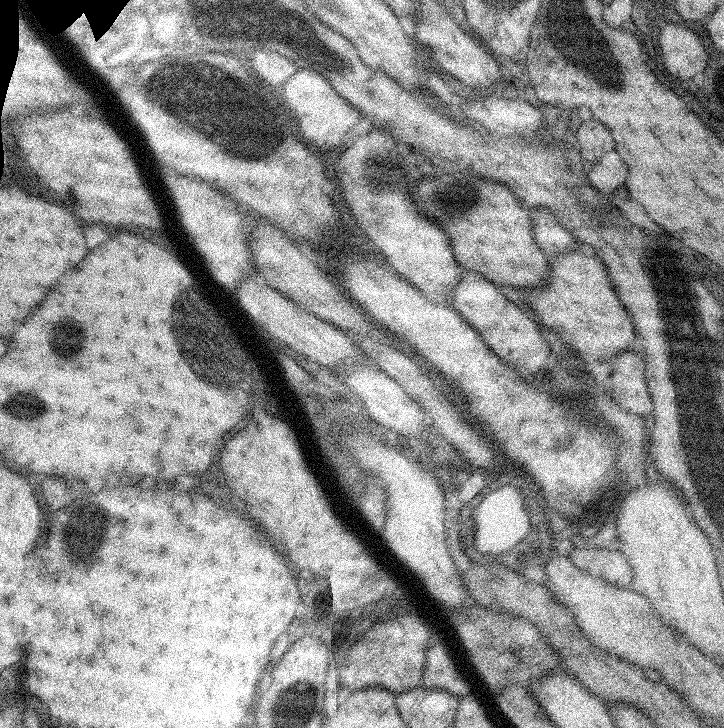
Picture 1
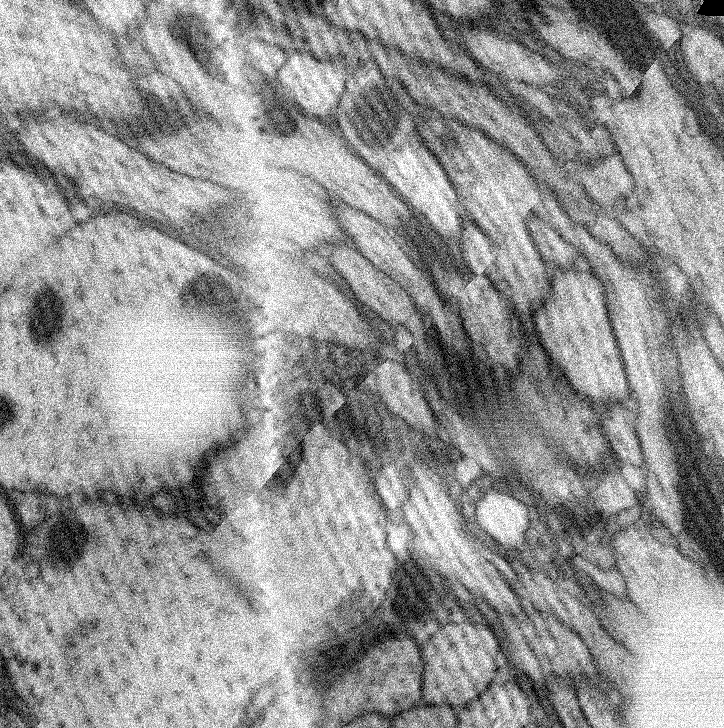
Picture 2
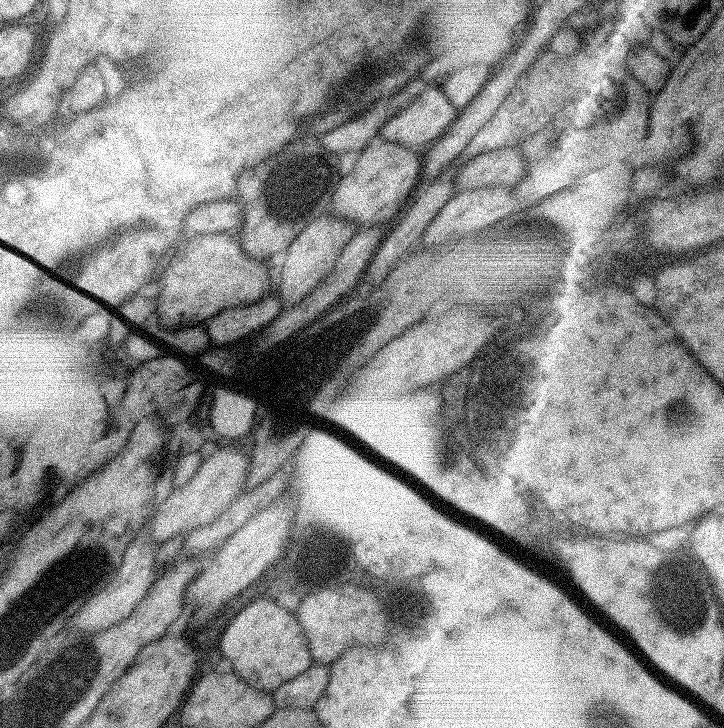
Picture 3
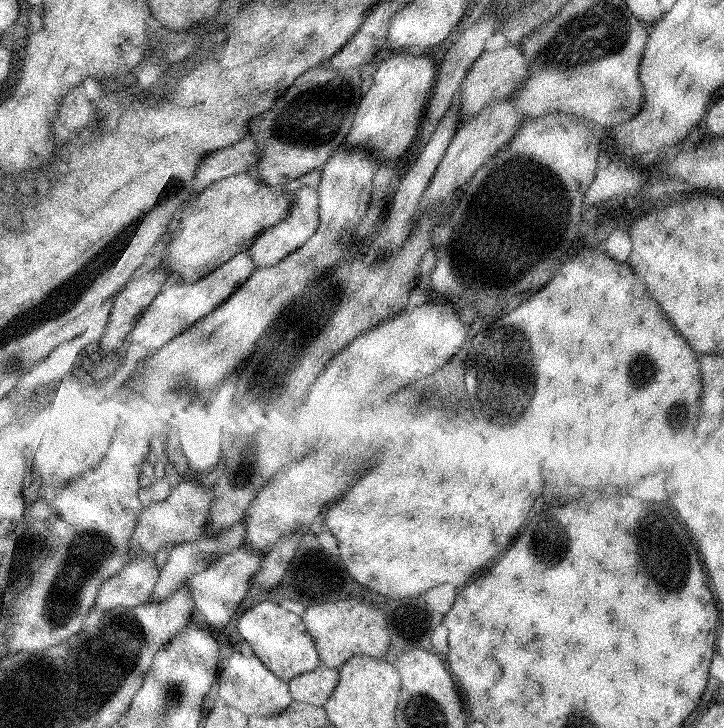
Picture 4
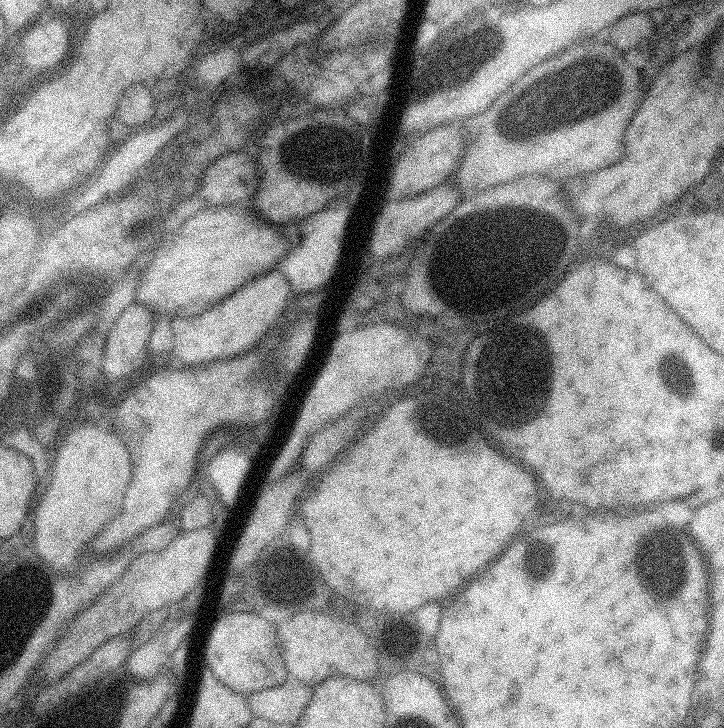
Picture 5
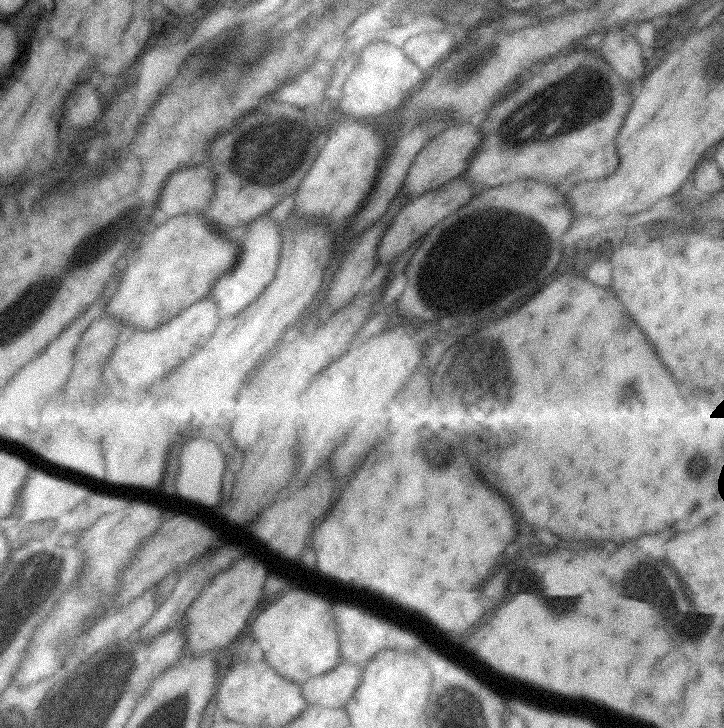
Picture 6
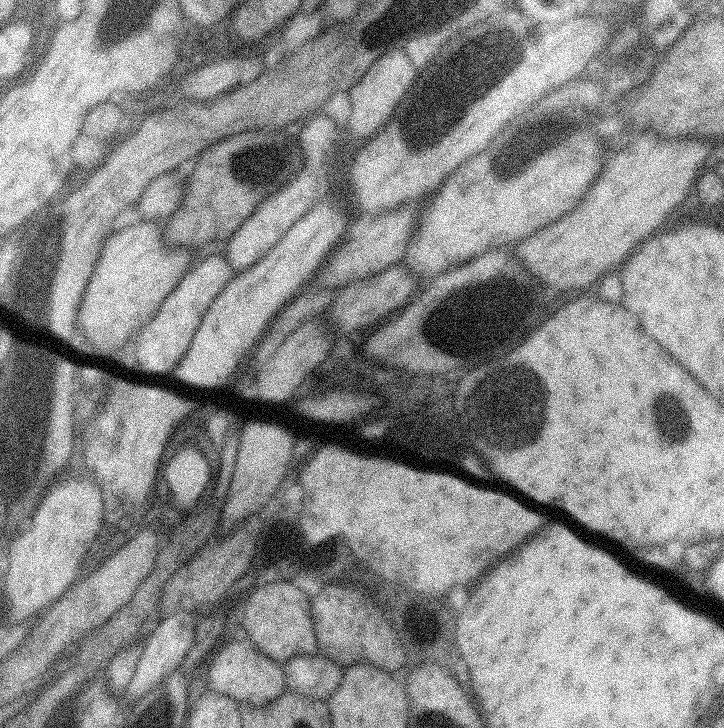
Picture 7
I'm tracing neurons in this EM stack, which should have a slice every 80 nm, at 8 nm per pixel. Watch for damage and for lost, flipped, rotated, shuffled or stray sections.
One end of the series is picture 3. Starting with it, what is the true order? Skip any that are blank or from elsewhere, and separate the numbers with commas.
3, 4, 6, 5, 7, 1, 2

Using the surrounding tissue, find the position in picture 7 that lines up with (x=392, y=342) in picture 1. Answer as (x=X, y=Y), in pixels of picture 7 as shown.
(x=275, y=314)

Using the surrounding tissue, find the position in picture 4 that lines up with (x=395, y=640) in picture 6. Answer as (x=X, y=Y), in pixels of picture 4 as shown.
(x=367, y=650)

